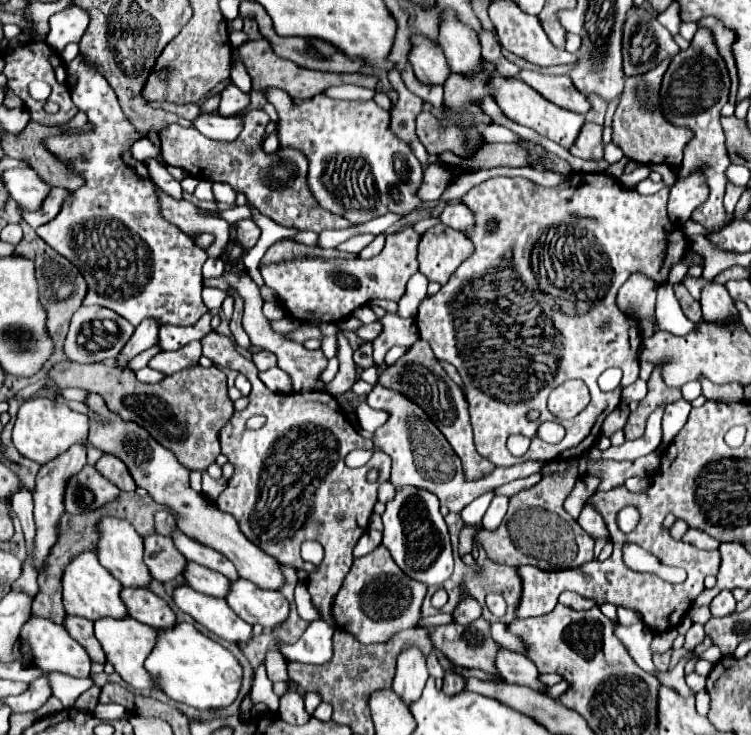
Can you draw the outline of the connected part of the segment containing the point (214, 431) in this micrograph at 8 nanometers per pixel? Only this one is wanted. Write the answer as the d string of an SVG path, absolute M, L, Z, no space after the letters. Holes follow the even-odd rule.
M69 359L59 361L47 373L49 379L55 381L59 389L79 387L87 393L97 393L105 399L107 407L115 411L123 421L133 421L149 431L149 435L173 451L187 469L201 471L207 469L217 455L219 449L219 429L229 421L233 415L233 401L227 395L227 377L219 367L185 367L173 375L167 375L163 381L155 385L139 383L133 371L119 371L97 365L79 365ZM225 403L225 413L221 411ZM187 417L193 417L187 421Z

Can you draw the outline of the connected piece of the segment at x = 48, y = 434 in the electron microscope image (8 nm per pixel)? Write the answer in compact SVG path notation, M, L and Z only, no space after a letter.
M33 397L23 401L19 407L15 427L13 427L13 443L21 455L37 461L39 465L55 459L65 453L73 443L85 443L89 431L89 419L65 403L57 403L49 397Z

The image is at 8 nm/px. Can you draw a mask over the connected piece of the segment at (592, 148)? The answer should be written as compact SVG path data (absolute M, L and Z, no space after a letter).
M587 123L581 127L581 133L577 135L577 141L573 143L573 149L567 149L573 157L583 159L601 159L603 157L603 141L601 141L601 125Z

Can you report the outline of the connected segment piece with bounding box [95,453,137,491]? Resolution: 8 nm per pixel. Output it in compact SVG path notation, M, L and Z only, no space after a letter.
M105 453L97 463L95 463L95 469L107 477L113 485L117 485L121 491L135 491L135 481L133 477L129 475L129 469L123 461L119 461L119 457L113 457L109 453Z

